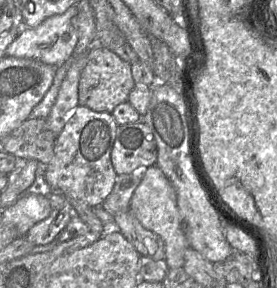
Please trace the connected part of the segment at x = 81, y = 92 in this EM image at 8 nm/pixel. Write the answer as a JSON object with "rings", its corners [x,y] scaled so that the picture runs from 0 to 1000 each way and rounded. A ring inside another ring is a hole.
{"rings":[[[339,163],[318,177],[318,212],[303,233],[282,299],[282,358],[343,389],[404,392],[419,368],[462,354],[462,337],[491,288],[473,222],[448,212],[379,163]]]}

